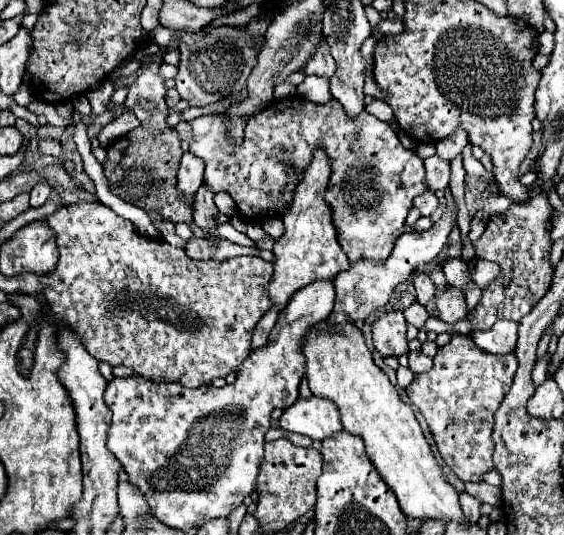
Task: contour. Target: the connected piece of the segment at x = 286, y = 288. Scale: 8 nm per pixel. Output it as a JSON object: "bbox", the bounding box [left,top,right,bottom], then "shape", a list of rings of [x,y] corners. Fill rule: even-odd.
{"bbox":[265,149,349,309],"shape":[[[315,149],[309,167],[303,171],[303,179],[295,187],[289,211],[283,211],[281,215],[285,231],[273,245],[275,273],[271,281],[265,285],[265,291],[273,307],[285,309],[293,293],[303,289],[307,283],[313,283],[317,279],[331,279],[339,271],[349,269],[349,259],[337,241],[337,229],[333,225],[333,209],[325,201],[327,183],[331,177],[331,165],[333,159],[329,159],[323,149]]]}

